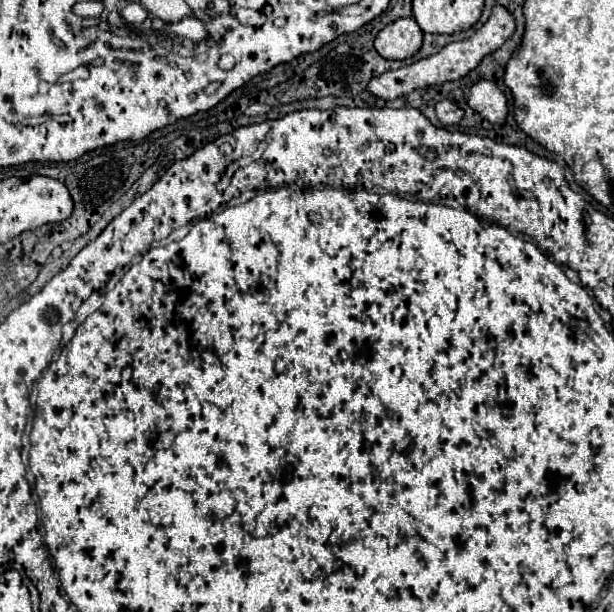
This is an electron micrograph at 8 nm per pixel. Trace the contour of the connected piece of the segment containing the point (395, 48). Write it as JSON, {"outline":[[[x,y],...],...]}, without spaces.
{"outline":[[[402,17],[386,25],[376,41],[376,51],[386,59],[408,59],[422,47],[422,29],[414,17]]]}

